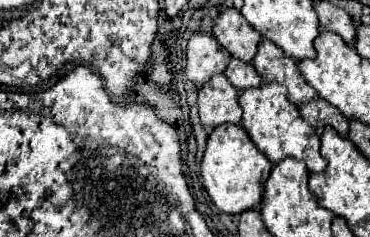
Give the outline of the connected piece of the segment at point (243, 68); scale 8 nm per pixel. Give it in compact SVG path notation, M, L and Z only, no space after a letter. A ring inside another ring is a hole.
M232 58L230 60L230 64L226 66L224 74L230 80L230 84L234 88L238 88L238 90L252 88L252 86L260 86L260 82L262 82L262 78L254 70L254 66L250 62L242 62L238 58Z

